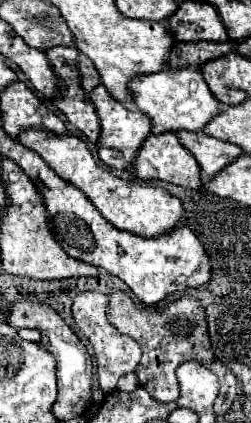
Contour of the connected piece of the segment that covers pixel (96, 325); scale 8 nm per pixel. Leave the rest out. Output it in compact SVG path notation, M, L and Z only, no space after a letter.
M81 292L81 294L75 296L73 308L71 308L75 324L79 326L79 330L83 332L83 336L89 340L89 344L95 350L97 380L99 380L99 386L101 386L103 392L115 390L117 380L123 374L127 374L127 372L135 372L135 368L137 368L137 364L141 360L141 348L139 348L139 344L133 338L119 334L117 328L109 324L107 312L105 312L107 304L109 304L109 298L105 294L99 294L99 292Z

